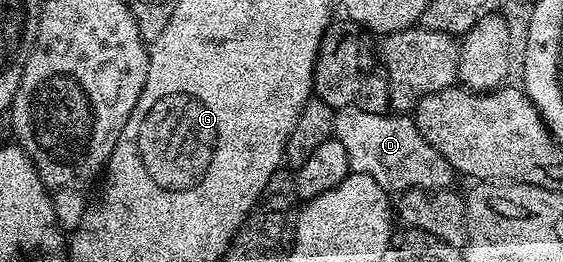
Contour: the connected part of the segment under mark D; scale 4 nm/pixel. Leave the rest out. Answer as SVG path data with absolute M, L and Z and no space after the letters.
M348 107L337 111L333 137L336 137L346 150L349 169L353 173L370 176L386 191L396 194L411 189L442 190L453 185L452 165L425 140L409 115L362 112L361 109Z

